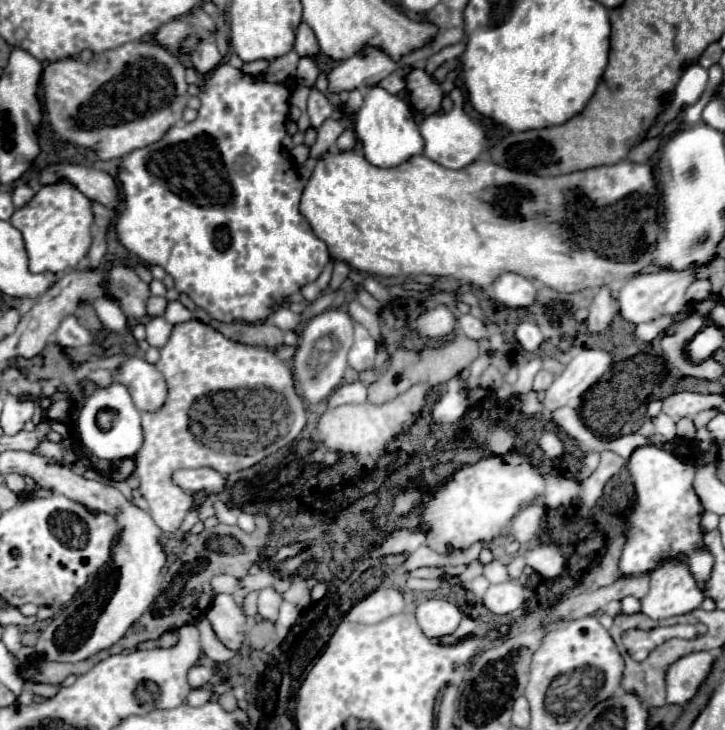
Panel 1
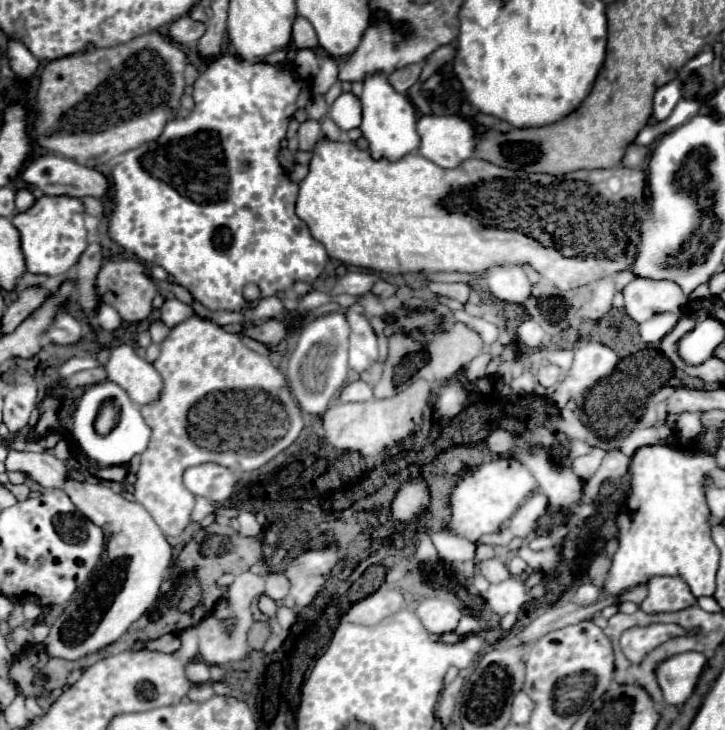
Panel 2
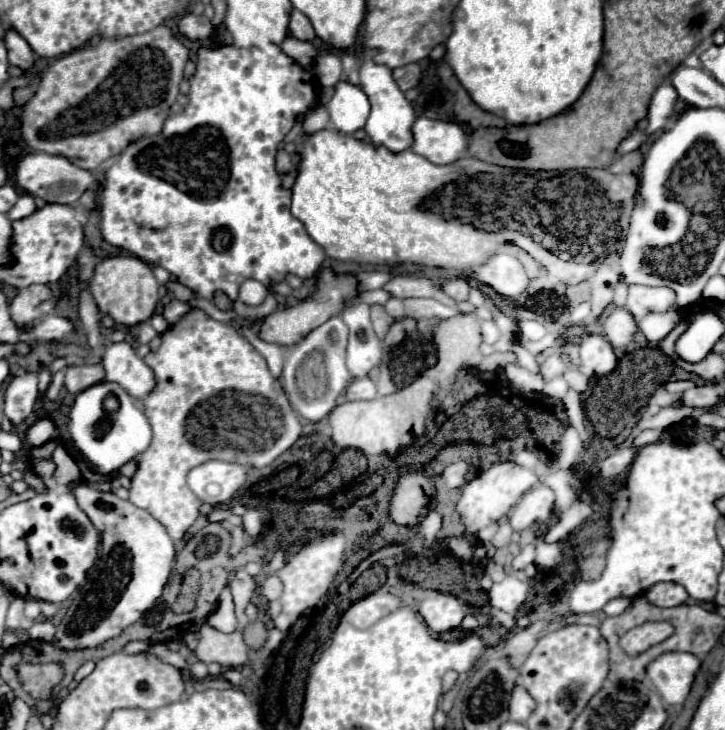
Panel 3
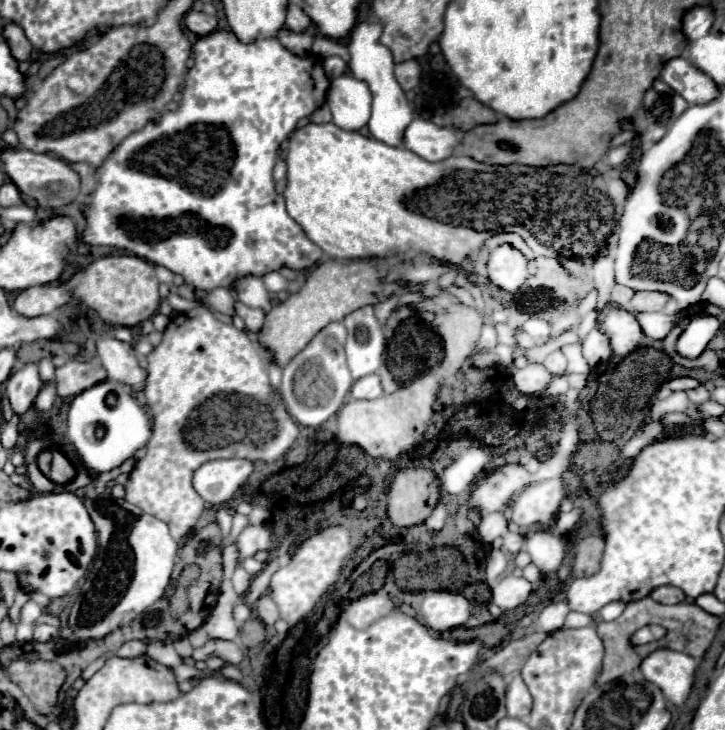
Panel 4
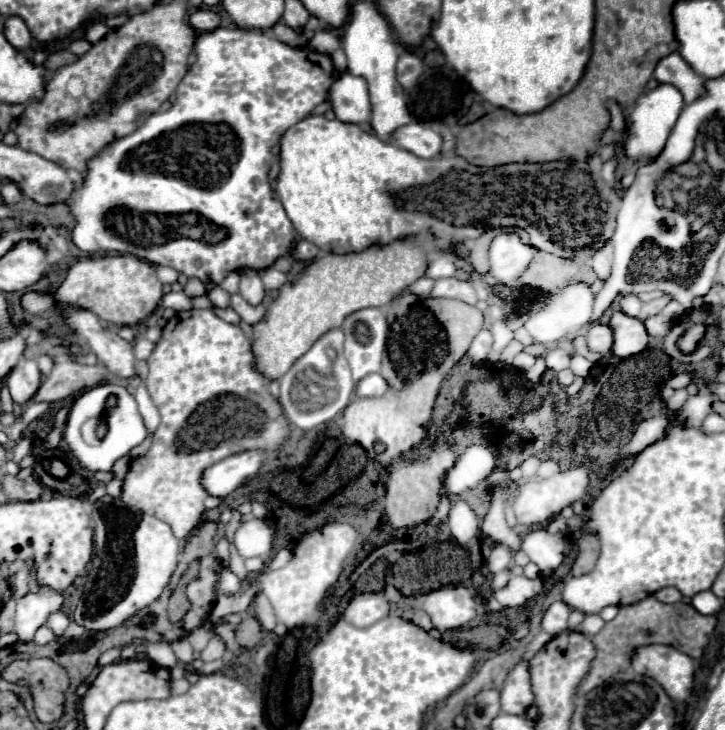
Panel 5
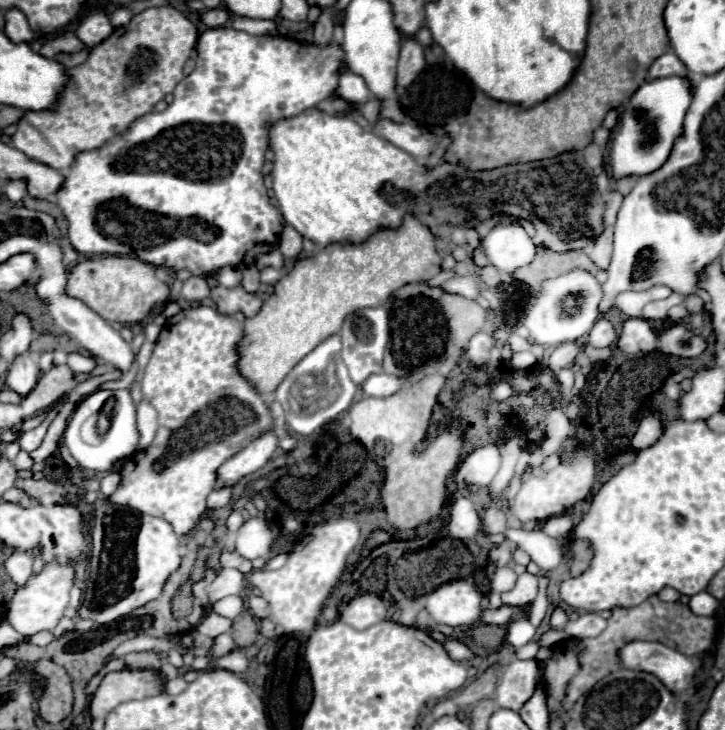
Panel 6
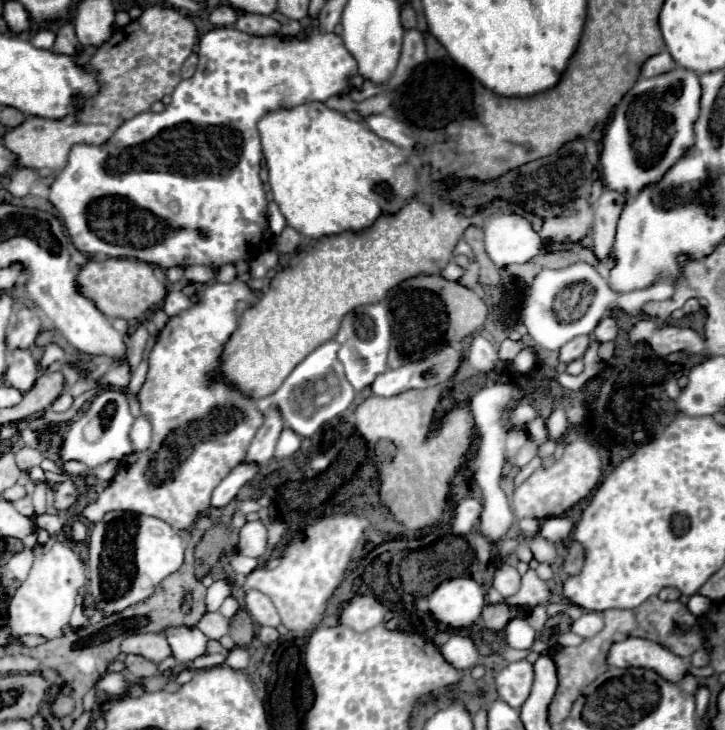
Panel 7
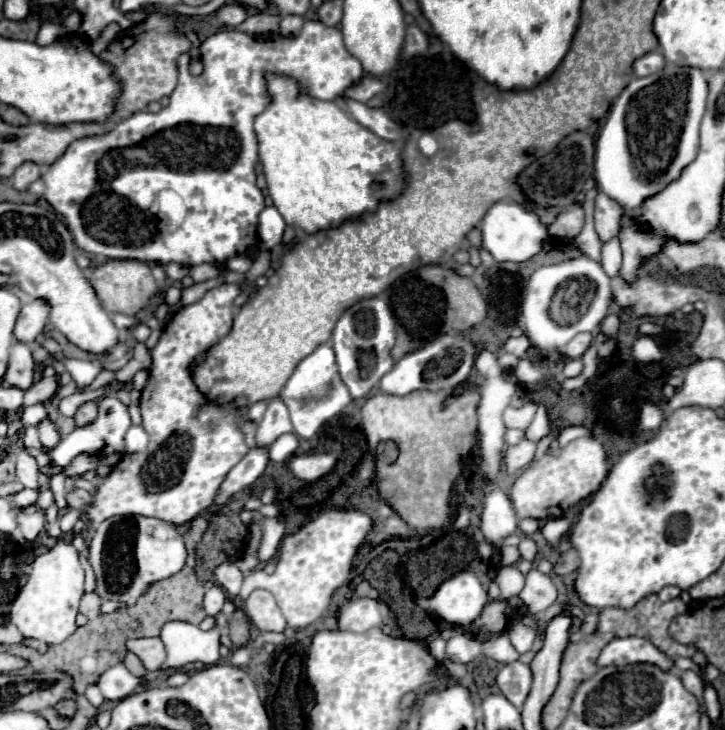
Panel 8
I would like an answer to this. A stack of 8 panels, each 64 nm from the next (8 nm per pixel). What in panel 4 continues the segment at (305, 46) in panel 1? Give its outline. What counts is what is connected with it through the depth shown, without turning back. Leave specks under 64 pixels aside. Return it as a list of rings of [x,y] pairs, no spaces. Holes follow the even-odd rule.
[[[288,4],[288,12],[286,12],[286,26],[290,28],[290,30],[294,30],[294,32],[302,32],[304,28],[308,28],[310,26],[310,18],[308,18],[308,14],[300,8],[300,6],[296,6],[296,4]]]

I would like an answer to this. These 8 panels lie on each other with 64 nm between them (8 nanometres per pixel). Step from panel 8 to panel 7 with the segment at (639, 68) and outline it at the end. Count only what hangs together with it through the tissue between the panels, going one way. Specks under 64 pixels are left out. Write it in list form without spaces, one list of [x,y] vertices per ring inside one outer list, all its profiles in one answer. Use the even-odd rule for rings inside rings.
[[[662,50],[660,54],[654,54],[654,56],[650,56],[650,58],[648,58],[648,60],[642,64],[642,70],[640,70],[640,74],[642,74],[644,78],[652,78],[652,76],[656,76],[656,74],[668,72],[672,66],[674,66],[674,62],[672,62],[670,54],[668,54],[666,50]]]

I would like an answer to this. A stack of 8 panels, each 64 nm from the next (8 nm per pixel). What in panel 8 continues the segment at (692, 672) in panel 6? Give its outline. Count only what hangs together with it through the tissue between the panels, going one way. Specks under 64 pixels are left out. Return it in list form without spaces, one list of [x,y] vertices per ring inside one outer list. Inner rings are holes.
[[[626,636],[626,638],[614,638],[610,640],[600,656],[596,658],[596,666],[624,666],[624,664],[634,664],[634,662],[650,662],[656,664],[664,670],[672,668],[672,660],[662,654],[652,642],[638,638],[638,636]]]

